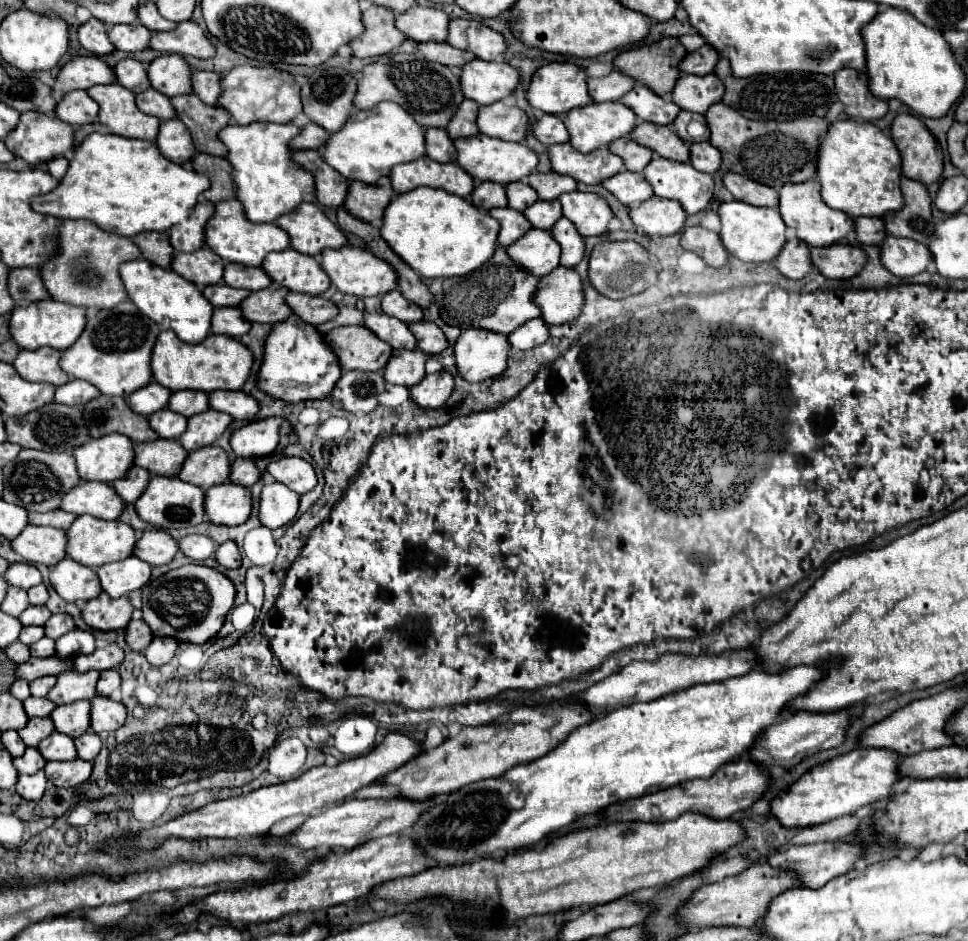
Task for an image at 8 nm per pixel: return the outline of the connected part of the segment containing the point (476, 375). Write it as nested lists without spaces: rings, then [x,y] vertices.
[[[470,328],[458,336],[454,346],[458,374],[468,382],[496,378],[506,370],[508,352],[506,336]]]

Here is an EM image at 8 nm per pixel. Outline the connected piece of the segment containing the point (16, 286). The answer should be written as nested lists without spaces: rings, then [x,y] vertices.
[[[16,268],[8,272],[8,292],[14,298],[15,305],[46,300],[48,292],[42,286],[40,274],[32,268]]]

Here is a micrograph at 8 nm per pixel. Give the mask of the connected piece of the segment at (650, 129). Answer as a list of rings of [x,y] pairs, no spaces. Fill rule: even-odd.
[[[642,122],[632,130],[632,140],[650,148],[662,158],[676,160],[676,162],[688,162],[690,150],[688,146],[672,132],[670,126],[658,126],[650,122]]]

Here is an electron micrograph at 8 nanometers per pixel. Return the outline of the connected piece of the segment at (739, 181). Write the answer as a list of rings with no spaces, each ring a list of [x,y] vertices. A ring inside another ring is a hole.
[[[726,172],[722,176],[722,184],[732,192],[734,200],[752,204],[752,206],[778,206],[778,192],[770,186],[748,180],[746,176],[738,176],[734,172]]]

